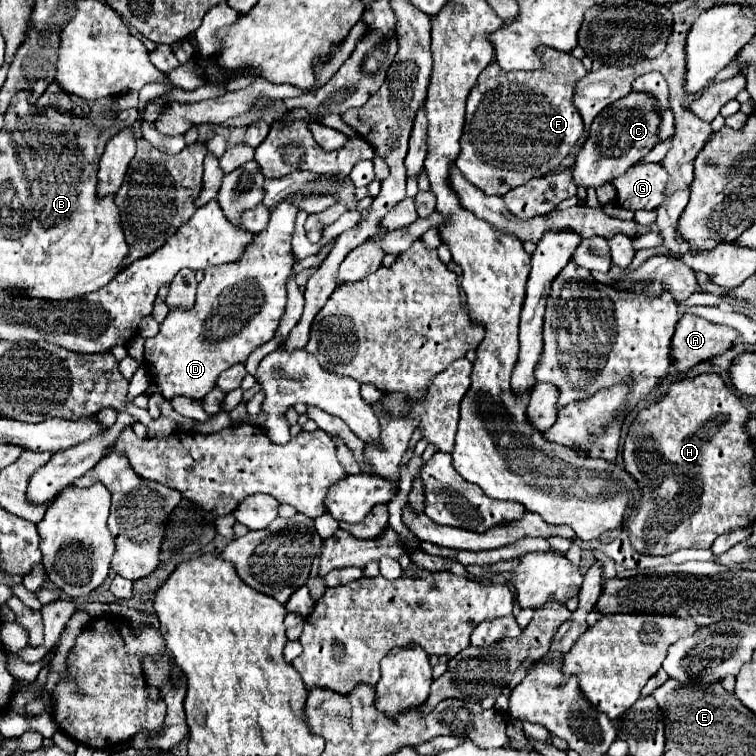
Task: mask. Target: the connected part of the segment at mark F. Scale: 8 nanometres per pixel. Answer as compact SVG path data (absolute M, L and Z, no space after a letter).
M537 47L537 55L543 61L543 67L535 71L507 73L497 67L497 61L489 63L489 67L479 75L479 85L475 85L467 97L467 121L461 137L457 169L487 195L505 195L509 189L523 185L533 177L555 171L583 135L581 113L573 107L573 87L577 85L577 79L587 75L585 67L569 53L551 47Z

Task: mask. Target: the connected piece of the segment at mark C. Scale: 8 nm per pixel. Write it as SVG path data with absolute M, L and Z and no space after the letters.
M631 91L617 99L591 123L591 133L573 163L575 185L599 187L615 177L623 175L629 167L637 165L657 143L659 143L659 111L655 109L657 99L651 93Z

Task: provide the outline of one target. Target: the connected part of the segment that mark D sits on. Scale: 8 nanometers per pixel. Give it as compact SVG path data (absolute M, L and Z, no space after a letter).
M287 199L273 207L267 229L253 237L253 243L245 249L245 255L241 255L237 263L225 263L219 267L205 269L205 277L197 289L195 305L191 309L169 309L169 315L159 327L159 333L155 337L145 339L145 367L151 375L151 381L161 389L163 397L205 397L215 387L217 375L221 375L237 361L247 361L249 353L257 345L267 343L273 337L273 331L277 329L287 305L285 279L295 263L291 255L291 239L295 233L297 211L299 209Z

